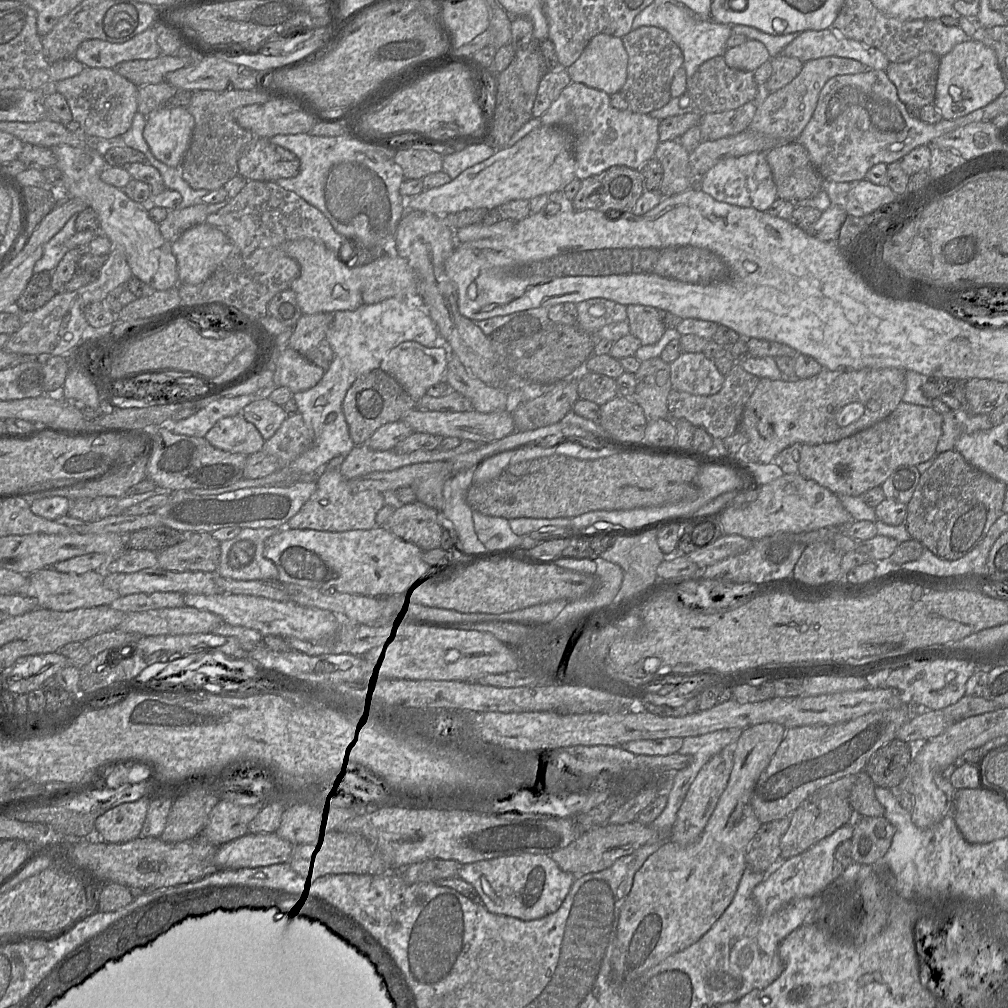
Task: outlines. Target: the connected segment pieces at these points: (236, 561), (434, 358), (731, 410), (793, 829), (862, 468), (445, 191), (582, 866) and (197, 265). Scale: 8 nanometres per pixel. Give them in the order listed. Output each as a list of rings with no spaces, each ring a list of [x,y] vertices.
[[[242,528],[232,539],[221,541],[217,573],[235,580],[278,579],[278,571],[265,557],[268,539],[277,528]]]
[[[404,341],[392,348],[380,363],[380,368],[393,376],[416,402],[426,394],[427,389],[445,380],[448,348],[443,343],[435,347],[425,347],[415,341]]]
[[[735,364],[733,366],[733,368],[729,371],[729,373],[726,376],[724,376],[724,382],[723,382],[722,388],[716,394],[713,394],[713,395],[692,395],[692,394],[687,393],[687,392],[682,392],[682,391],[677,391],[675,389],[672,389],[669,393],[669,395],[668,395],[669,415],[674,418],[674,425],[675,425],[675,420],[684,419],[684,420],[690,422],[691,424],[693,424],[695,427],[704,428],[713,438],[725,439],[726,437],[734,434],[739,429],[740,422],[741,422],[741,419],[742,419],[742,415],[743,415],[743,411],[744,411],[744,408],[746,406],[746,403],[748,402],[749,398],[753,394],[756,386],[759,383],[759,380],[760,379],[757,376],[755,376],[751,373],[748,373],[739,364]]]
[[[812,795],[789,816],[789,827],[780,841],[781,859],[789,859],[803,853],[847,823],[853,825],[854,817],[855,812],[847,797]]]
[[[900,402],[886,418],[854,435],[837,442],[803,444],[798,474],[811,479],[836,495],[861,496],[869,489],[881,486],[902,465],[918,465],[937,455],[937,444],[942,434],[942,414],[933,407]]]
[[[542,125],[532,130],[510,148],[497,152],[481,163],[464,170],[440,187],[423,190],[406,199],[406,210],[417,210],[448,216],[466,209],[500,207],[518,199],[530,200],[541,194],[563,190],[576,178],[574,137],[566,128]]]
[[[633,821],[626,824],[603,824],[588,831],[583,831],[576,840],[567,847],[553,852],[550,856],[565,872],[581,877],[610,867],[617,859],[626,856],[646,843],[659,841],[659,833],[650,825],[642,825]]]
[[[206,222],[195,225],[172,243],[180,284],[204,282],[233,249],[230,239]]]

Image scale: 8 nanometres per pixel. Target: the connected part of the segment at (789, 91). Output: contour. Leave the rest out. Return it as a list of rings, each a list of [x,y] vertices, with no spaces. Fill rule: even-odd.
[[[824,57],[809,60],[804,63],[801,72],[786,86],[774,93],[764,93],[758,96],[758,108],[747,130],[762,133],[788,144],[796,141],[810,121],[820,92],[826,82],[838,75],[858,74],[868,71],[869,68],[859,61],[850,58]]]

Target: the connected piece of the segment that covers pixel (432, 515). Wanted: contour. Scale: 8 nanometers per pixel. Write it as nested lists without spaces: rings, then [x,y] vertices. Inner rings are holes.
[[[417,501],[395,509],[385,527],[422,551],[439,548],[444,530],[440,514]]]

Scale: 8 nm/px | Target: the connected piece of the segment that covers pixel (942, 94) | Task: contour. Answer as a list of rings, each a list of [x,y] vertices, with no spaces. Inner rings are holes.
[[[968,39],[955,45],[940,58],[933,104],[944,119],[956,119],[996,99],[1005,89],[1005,82],[993,49]]]

